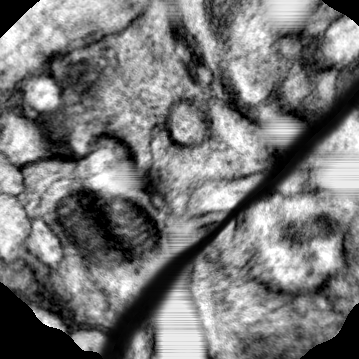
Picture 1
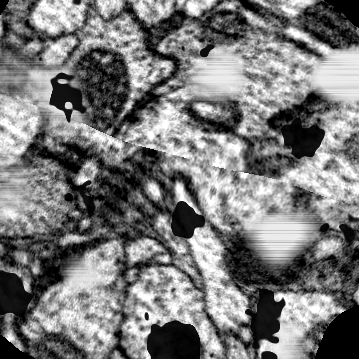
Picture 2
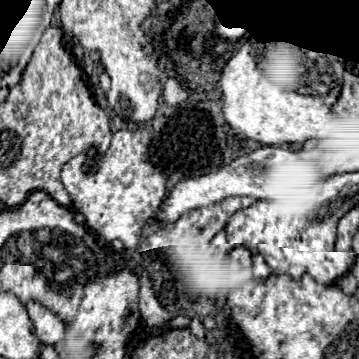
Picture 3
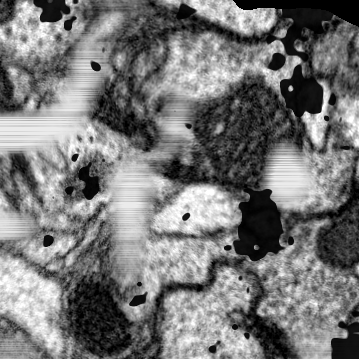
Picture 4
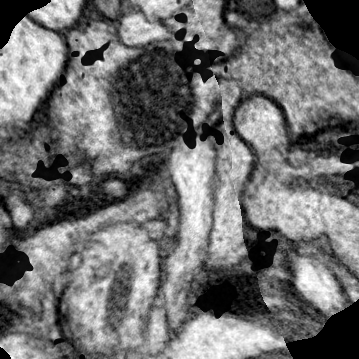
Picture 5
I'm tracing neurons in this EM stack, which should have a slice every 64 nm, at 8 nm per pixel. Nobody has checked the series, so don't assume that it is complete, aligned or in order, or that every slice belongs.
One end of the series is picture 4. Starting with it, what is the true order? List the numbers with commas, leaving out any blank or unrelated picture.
4, 5, 1, 2, 3

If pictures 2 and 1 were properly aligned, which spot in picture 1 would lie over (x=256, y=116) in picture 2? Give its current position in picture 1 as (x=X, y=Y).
(x=191, y=93)

